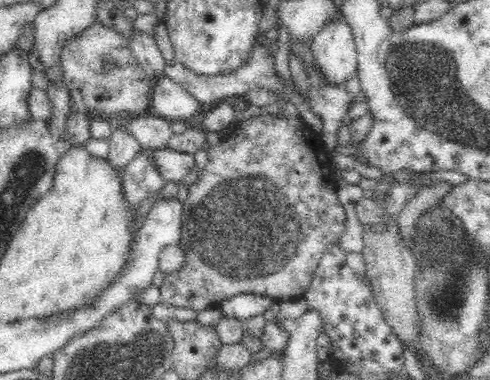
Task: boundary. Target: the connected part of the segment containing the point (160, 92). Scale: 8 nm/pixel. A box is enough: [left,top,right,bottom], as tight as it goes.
[149,76,200,122]

